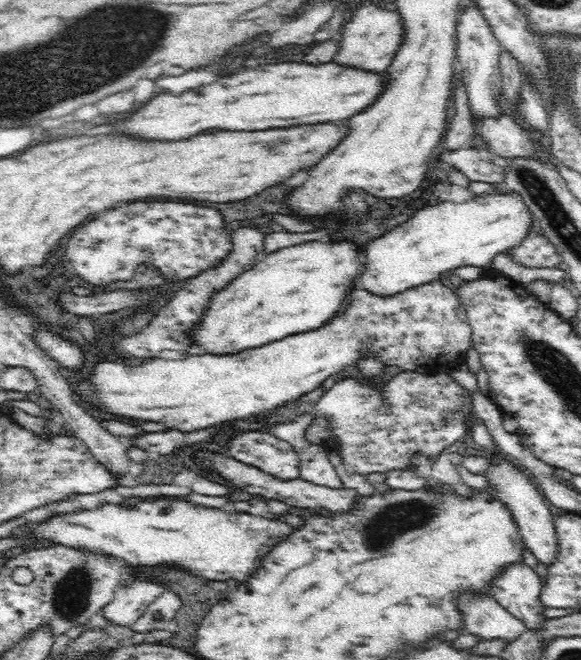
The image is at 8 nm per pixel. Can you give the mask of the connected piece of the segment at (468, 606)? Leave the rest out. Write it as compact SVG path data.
M486 594L462 596L460 610L465 632L475 634L478 640L501 638L510 644L527 628L519 618Z

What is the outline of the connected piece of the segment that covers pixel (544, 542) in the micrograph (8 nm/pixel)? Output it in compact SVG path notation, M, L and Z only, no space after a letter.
M496 454L490 456L490 470L486 472L486 476L496 488L490 490L491 498L496 502L502 502L502 506L506 506L506 510L511 512L512 520L515 520L515 527L518 528L518 534L522 535L525 546L539 562L550 564L550 556L554 556L555 550L555 536L552 530L554 522L548 506L544 503L544 497L540 496L540 491L526 480L526 476L520 470L516 470L512 464L508 464L504 458L498 458Z

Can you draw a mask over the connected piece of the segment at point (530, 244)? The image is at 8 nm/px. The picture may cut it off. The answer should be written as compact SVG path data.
M534 232L520 248L510 250L508 254L514 256L516 262L520 262L522 266L532 266L532 268L552 268L562 263L562 257L558 253L558 249L552 246L552 243L544 238L544 235L538 236L538 232Z

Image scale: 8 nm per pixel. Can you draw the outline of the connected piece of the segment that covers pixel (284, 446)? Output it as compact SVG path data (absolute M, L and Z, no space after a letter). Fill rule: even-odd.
M265 429L244 431L234 436L234 438L230 440L229 452L226 455L243 464L250 464L281 480L290 481L300 479L300 458L296 450L292 447L292 444L281 438L272 436Z

